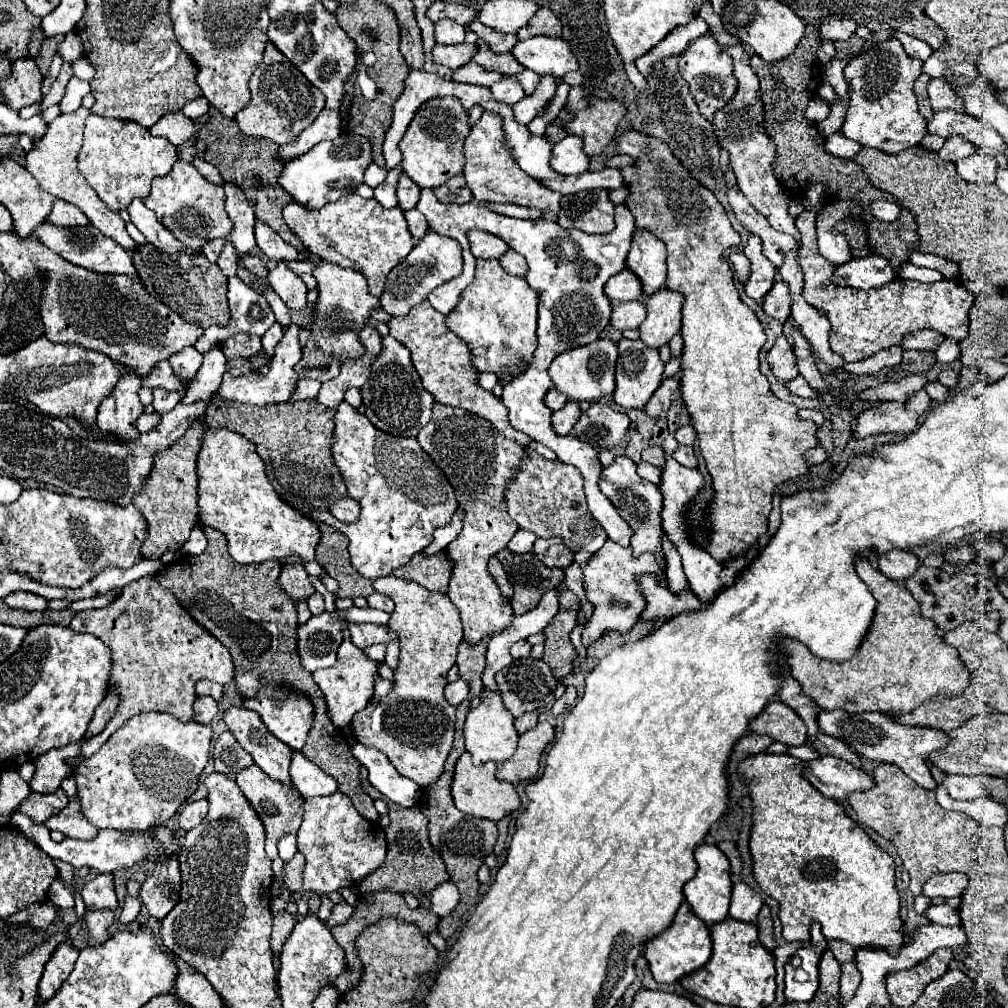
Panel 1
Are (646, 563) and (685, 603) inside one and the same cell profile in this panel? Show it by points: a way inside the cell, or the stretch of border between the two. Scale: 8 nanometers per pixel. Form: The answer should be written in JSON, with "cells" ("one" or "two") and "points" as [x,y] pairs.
{"cells":"two","points":[[641,620],[641,614],[647,609],[647,601],[641,592],[641,586],[638,585],[637,576],[655,576],[655,580],[663,588],[668,587]]}

